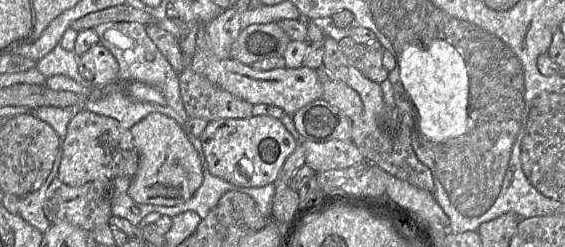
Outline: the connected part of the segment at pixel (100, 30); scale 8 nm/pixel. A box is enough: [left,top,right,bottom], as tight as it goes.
[95,22,189,120]

